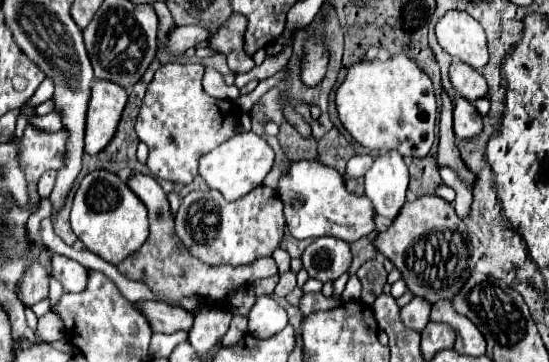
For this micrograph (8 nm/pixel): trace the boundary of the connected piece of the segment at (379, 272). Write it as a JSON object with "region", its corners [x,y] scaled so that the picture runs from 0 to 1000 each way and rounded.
{"region":[[[668,721],[654,738],[650,765],[661,787],[661,809],[658,809],[658,831],[676,843],[679,826],[687,826],[690,809],[698,809],[698,793],[705,782],[705,749],[698,738],[698,727],[690,721]]]}

